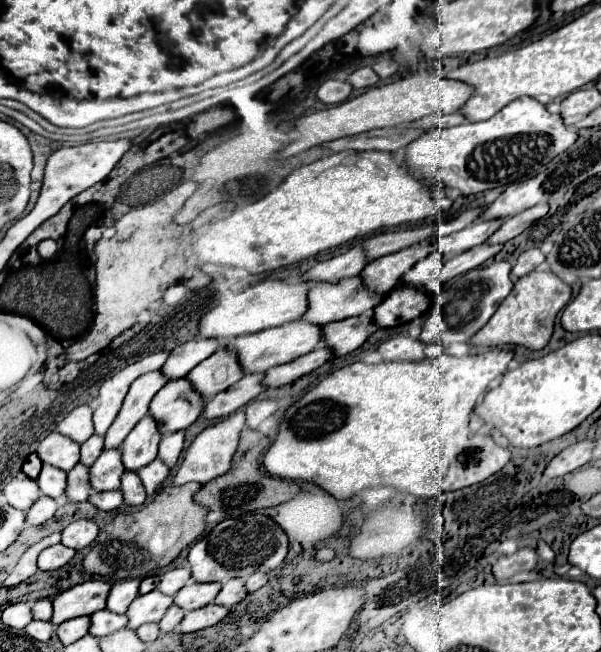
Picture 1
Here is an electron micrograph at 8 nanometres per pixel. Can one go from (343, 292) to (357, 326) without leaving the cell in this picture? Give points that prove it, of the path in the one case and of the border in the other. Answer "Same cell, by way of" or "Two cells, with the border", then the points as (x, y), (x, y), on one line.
Two cells, with the border (321, 327), (325, 324), (338, 322), (339, 320), (346, 320), (353, 316), (360, 316), (361, 314), (372, 312)

